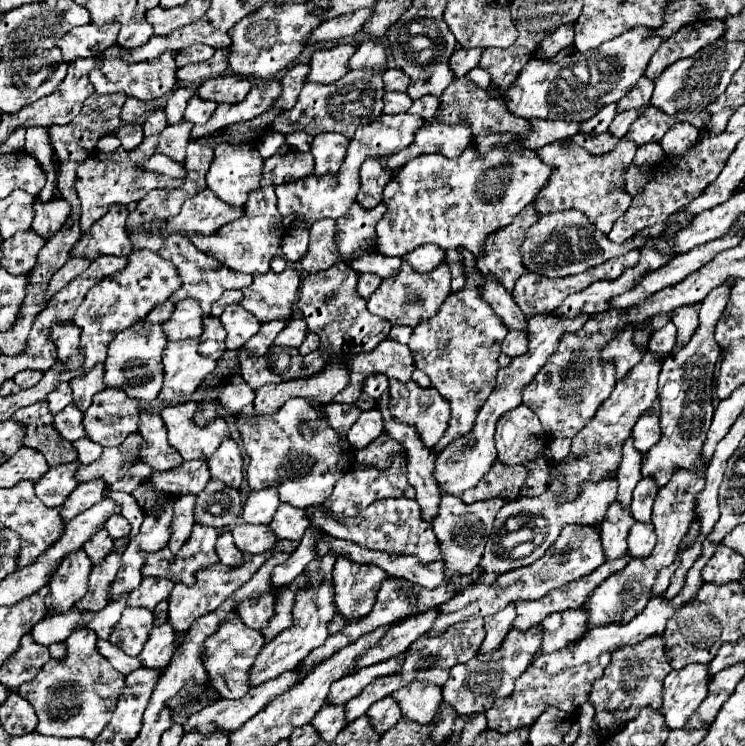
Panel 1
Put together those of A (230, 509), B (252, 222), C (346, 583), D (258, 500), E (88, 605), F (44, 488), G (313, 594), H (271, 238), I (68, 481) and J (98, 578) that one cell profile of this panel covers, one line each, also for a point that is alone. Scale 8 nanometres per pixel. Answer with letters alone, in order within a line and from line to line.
A
B H
C
D
E J
F I
G

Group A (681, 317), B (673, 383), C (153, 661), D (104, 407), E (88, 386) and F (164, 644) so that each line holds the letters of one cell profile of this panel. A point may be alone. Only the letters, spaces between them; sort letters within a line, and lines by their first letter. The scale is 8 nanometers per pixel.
A
B
C F
D
E

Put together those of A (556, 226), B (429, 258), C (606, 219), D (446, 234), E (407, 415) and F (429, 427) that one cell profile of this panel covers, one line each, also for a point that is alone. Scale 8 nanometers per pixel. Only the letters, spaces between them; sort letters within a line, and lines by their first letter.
A
B
C
D
E F

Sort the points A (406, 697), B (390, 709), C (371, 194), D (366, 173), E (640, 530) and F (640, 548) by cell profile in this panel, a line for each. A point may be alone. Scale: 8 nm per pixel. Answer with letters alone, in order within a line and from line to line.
A
B
C D
E F

